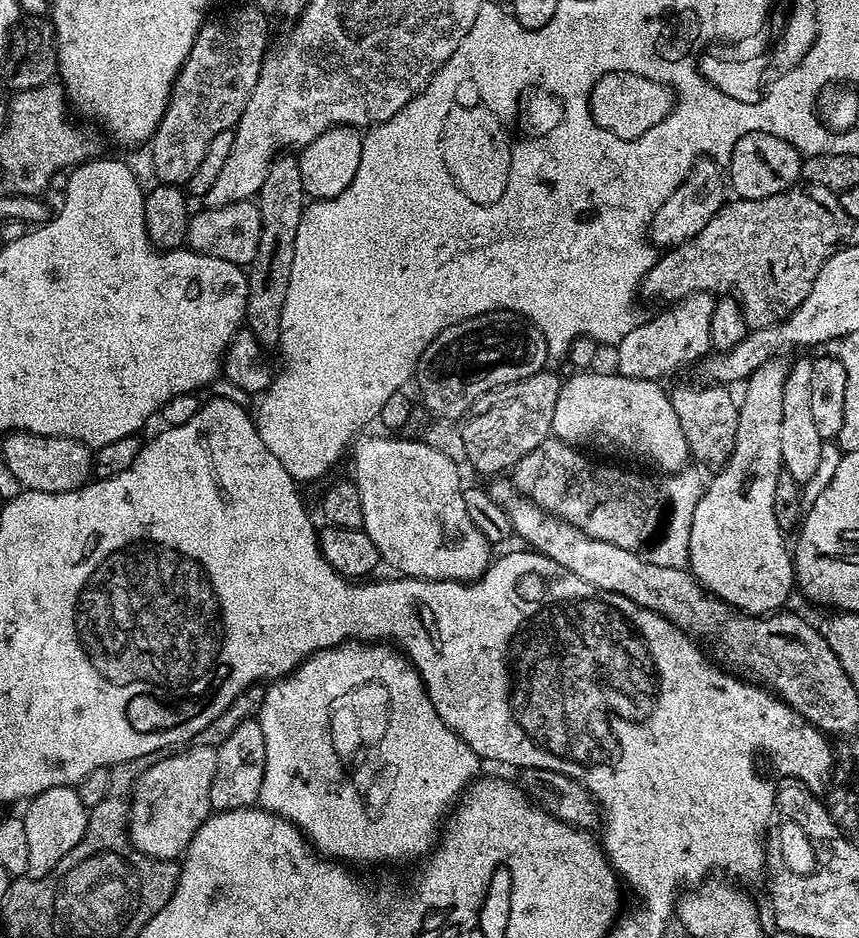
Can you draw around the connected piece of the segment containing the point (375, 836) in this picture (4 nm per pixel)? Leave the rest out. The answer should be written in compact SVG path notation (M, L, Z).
M345 642L336 648L323 648L313 656L306 657L289 676L265 687L258 719L262 726L262 738L266 738L266 774L262 774L259 807L298 825L319 855L337 862L357 860L360 864L384 864L387 860L427 857L438 839L442 821L449 815L450 809L460 799L465 788L482 772L480 757L472 753L470 746L466 746L460 735L450 730L450 726L446 726L446 722L434 710L428 697L428 689L408 657L384 642Z

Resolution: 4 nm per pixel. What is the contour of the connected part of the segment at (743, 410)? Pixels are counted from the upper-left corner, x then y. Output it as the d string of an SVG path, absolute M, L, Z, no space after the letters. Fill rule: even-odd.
M773 358L762 362L762 366L758 366L758 370L754 370L754 374L748 377L744 392L738 400L740 413L738 414L738 434L734 438L734 450L730 454L728 461L719 469L720 472L716 477L707 481L701 500L698 502L697 509L694 510L693 525L690 526L690 546L689 560L687 567L693 576L708 589L713 592L720 600L725 600L727 604L733 608L748 613L749 616L767 616L773 612L781 611L785 607L784 604L791 594L792 588L794 592L794 581L796 578L796 569L794 567L794 556L790 551L790 544L786 541L786 533L778 526L778 518L774 518L774 486L778 482L778 474L782 471L782 396L784 387L786 386L786 378L788 377L789 361L784 358Z

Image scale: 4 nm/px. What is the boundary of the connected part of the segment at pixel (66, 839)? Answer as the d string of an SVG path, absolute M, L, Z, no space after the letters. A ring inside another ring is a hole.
M63 784L54 786L50 790L42 790L42 794L33 796L27 801L22 819L26 826L26 839L28 840L28 876L30 878L42 878L82 842L88 825L89 808L84 805L79 791L75 787Z

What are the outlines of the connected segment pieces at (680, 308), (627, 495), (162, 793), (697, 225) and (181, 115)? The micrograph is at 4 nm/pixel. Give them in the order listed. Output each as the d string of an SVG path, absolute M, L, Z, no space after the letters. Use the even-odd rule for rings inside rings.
M711 292L686 294L680 300L669 303L665 312L652 316L649 320L641 319L615 345L615 371L626 378L663 381L663 376L671 374L675 368L688 364L691 360L699 361L712 348L710 342L710 318L714 318L717 297Z
M549 438L516 463L510 479L527 500L582 530L591 540L610 542L610 546L622 546L622 550L631 552L643 549L657 535L656 523L662 520L662 496L657 485L628 468L591 464L584 456L587 455L581 449L564 440Z
M196 744L161 755L149 764L130 795L128 839L154 860L176 860L188 851L188 843L212 812L210 784L214 782L216 749Z
M711 158L696 160L678 190L674 190L674 194L662 202L658 214L654 214L650 229L651 243L657 249L667 250L694 238L694 234L698 234L698 230L702 230L702 226L706 226L706 222L710 222L710 218L714 218L714 214L726 203L724 188L726 192L726 176L721 165Z
M258 7L240 8L225 20L206 22L190 46L190 54L178 74L162 122L150 141L152 168L161 184L187 185L190 174L202 162L210 142L218 134L231 132L254 94L260 64L269 51L269 17Z

